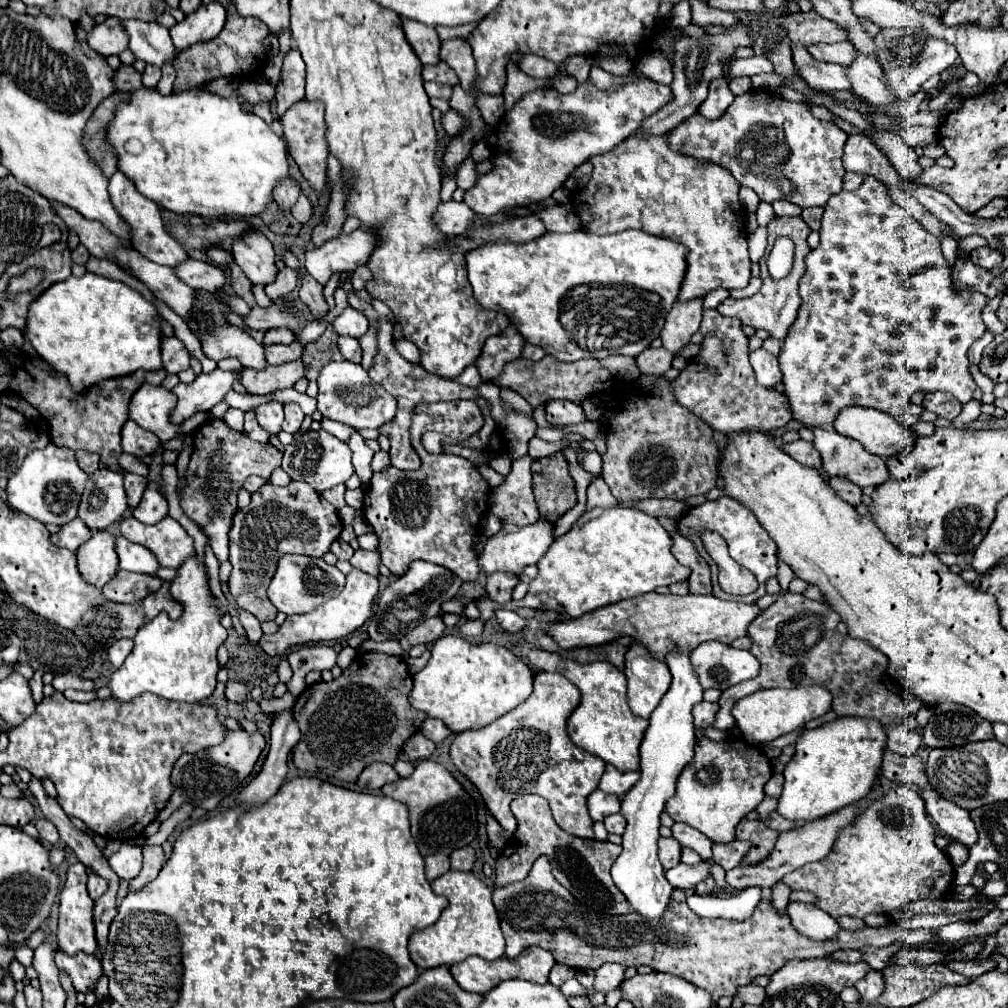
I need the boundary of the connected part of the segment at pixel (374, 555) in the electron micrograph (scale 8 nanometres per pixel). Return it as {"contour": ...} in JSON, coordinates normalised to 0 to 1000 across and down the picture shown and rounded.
{"contour":[[[353,546],[349,552],[349,562],[357,563],[359,567],[365,567],[369,571],[377,571],[377,550],[375,548],[367,548],[367,546]]]}

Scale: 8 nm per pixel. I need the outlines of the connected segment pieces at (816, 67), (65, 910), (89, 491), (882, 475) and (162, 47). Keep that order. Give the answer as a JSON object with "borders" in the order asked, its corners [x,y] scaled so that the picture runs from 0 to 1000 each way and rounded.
{"borders":[[[[790,46],[786,52],[788,63],[794,67],[796,79],[812,89],[845,89],[839,67],[833,63],[821,63],[808,60],[798,46]]],[[[75,855],[67,861],[67,869],[65,869],[65,877],[60,885],[60,909],[58,909],[58,938],[60,942],[63,942],[67,948],[73,948],[77,944],[87,944],[93,946],[97,935],[93,931],[93,917],[91,917],[91,901],[93,901],[93,893],[87,889],[85,885],[85,859],[81,855]]],[[[97,464],[83,486],[77,512],[91,526],[103,526],[109,520],[121,516],[127,506],[125,486],[121,480],[121,470],[105,464]]],[[[808,425],[808,442],[815,454],[815,466],[819,472],[837,472],[841,474],[843,478],[851,480],[853,484],[859,484],[859,482],[873,482],[881,476],[881,464],[879,464],[879,458],[863,448],[857,446],[857,442],[845,435],[839,435],[839,433],[833,433],[829,427],[823,425],[821,429],[821,440],[819,440],[819,427],[815,425]]],[[[119,20],[129,36],[129,52],[135,60],[161,65],[165,60],[173,60],[175,48],[171,44],[167,28],[155,22]]]]}

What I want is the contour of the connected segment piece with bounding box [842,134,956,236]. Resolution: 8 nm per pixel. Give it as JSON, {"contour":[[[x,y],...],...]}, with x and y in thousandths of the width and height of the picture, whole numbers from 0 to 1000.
{"contour":[[[843,133],[843,135],[841,135],[841,141],[839,141],[839,145],[837,145],[835,161],[837,161],[837,167],[839,167],[839,169],[853,171],[853,173],[865,173],[865,175],[873,177],[877,183],[881,183],[883,194],[889,196],[889,200],[891,200],[897,208],[901,208],[901,212],[905,212],[905,214],[907,214],[921,230],[925,230],[927,234],[933,234],[933,230],[942,230],[944,234],[948,234],[938,222],[935,222],[933,218],[929,218],[925,212],[921,212],[921,208],[917,208],[913,202],[907,200],[903,187],[897,187],[897,177],[891,173],[891,169],[887,167],[887,163],[885,163],[885,161],[881,159],[881,155],[879,155],[865,139],[861,139],[857,133]]]}

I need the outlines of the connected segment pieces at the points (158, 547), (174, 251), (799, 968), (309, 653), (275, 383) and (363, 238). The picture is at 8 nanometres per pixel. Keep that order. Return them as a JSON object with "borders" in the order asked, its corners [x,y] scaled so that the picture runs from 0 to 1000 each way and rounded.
{"borders":[[[[127,512],[119,518],[119,528],[125,536],[133,540],[141,540],[149,548],[153,548],[159,562],[179,563],[188,552],[194,550],[192,536],[169,512],[151,522],[141,520],[135,514]]],[[[115,169],[115,173],[111,173],[109,177],[109,185],[107,185],[109,196],[115,204],[115,208],[119,210],[119,214],[131,224],[131,238],[133,238],[133,246],[137,250],[141,250],[145,256],[149,256],[155,262],[165,262],[165,264],[177,264],[181,260],[185,260],[188,254],[187,250],[163,228],[163,220],[159,214],[159,204],[155,204],[155,200],[143,196],[131,179],[127,179],[125,173],[121,173],[119,169]]],[[[821,950],[813,952],[785,952],[782,953],[760,978],[760,992],[790,980],[808,980],[817,978],[819,982],[827,984],[827,990],[833,992],[833,984],[839,978],[847,978],[853,970],[861,966],[863,958],[859,954],[837,956],[825,954]]],[[[323,639],[300,641],[296,645],[290,645],[284,653],[292,665],[292,671],[284,681],[292,690],[298,690],[302,687],[304,683],[302,673],[308,665],[327,665],[329,661],[333,661],[333,647]]],[[[300,357],[278,361],[278,363],[264,363],[262,367],[244,365],[240,369],[240,381],[248,391],[266,391],[282,385],[290,385],[298,375],[302,375],[304,363]]],[[[355,226],[349,232],[339,232],[321,240],[315,246],[306,248],[302,264],[308,274],[312,274],[319,284],[323,284],[331,272],[347,272],[355,264],[363,262],[365,254],[369,252],[369,246],[371,234]]]]}

